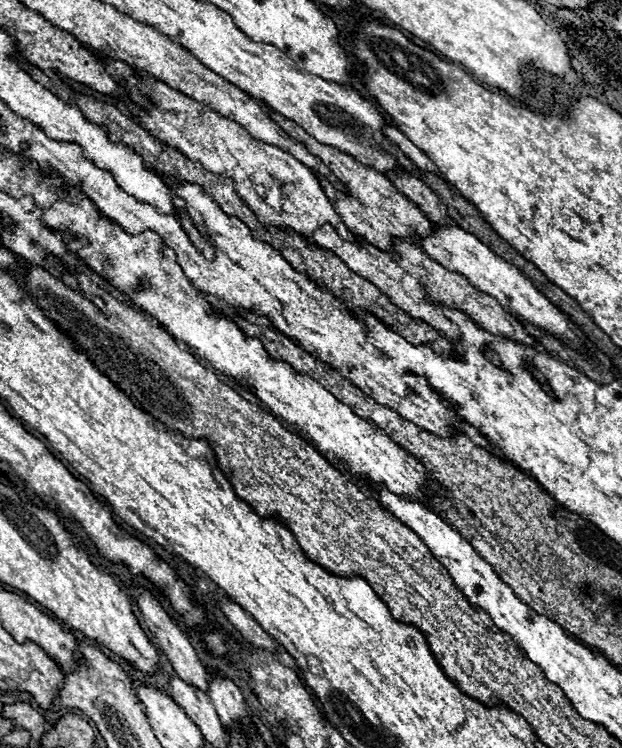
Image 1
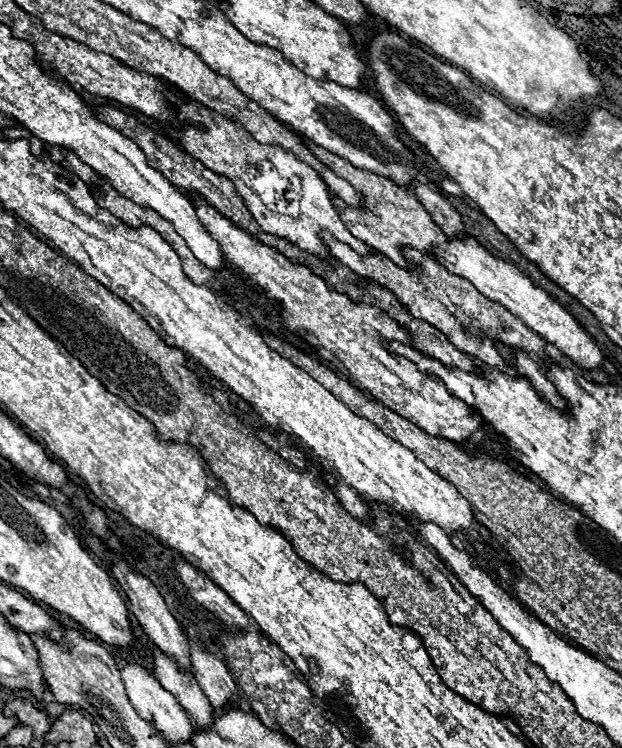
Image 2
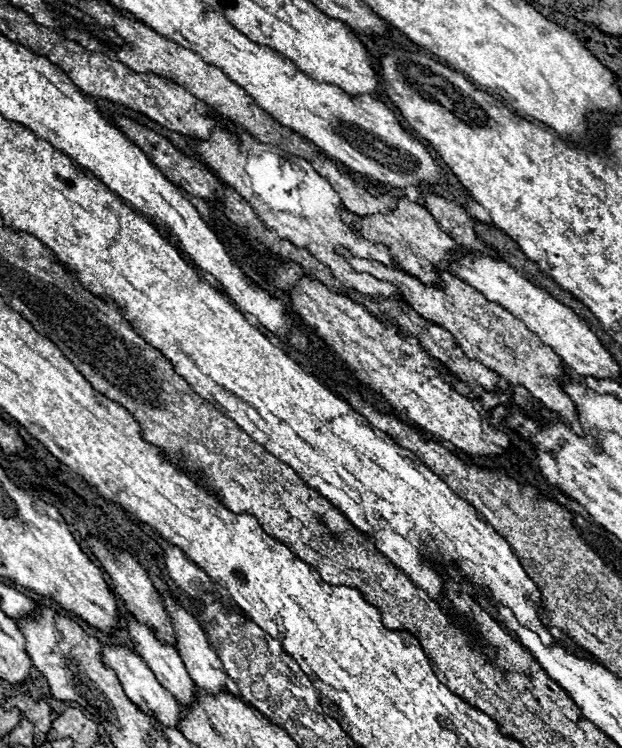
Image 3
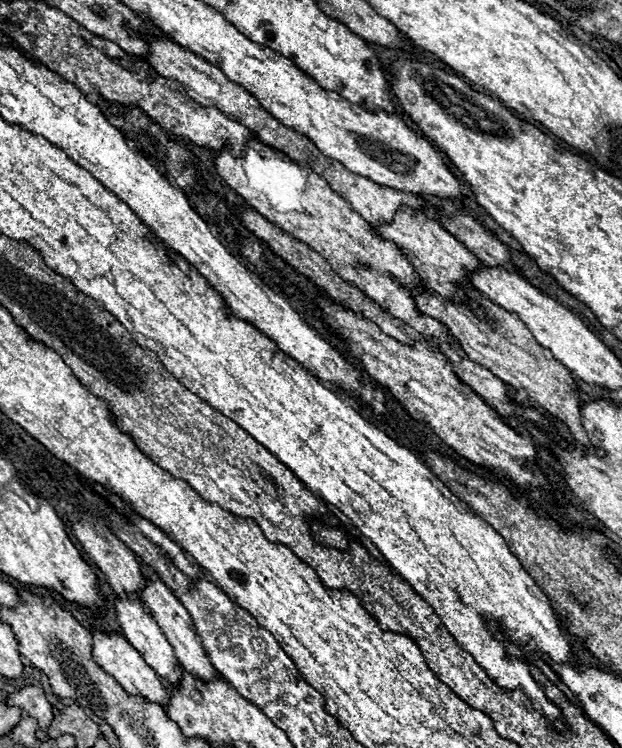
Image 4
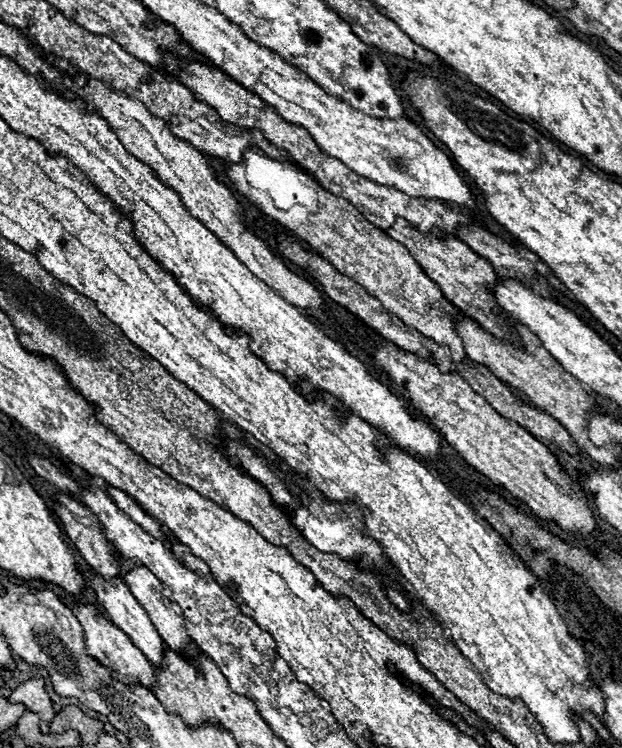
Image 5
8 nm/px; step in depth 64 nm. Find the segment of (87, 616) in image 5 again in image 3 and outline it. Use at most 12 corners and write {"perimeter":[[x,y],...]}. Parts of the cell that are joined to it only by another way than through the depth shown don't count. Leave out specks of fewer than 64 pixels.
{"perimeter":[[102,646],[126,696],[168,728],[180,706],[148,664],[124,646]]}

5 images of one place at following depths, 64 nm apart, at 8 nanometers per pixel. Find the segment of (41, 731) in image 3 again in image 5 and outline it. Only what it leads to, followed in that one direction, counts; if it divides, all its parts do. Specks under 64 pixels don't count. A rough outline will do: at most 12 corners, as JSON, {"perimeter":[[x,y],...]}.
{"perimeter":[[44,680],[20,684],[8,700],[24,704],[40,716],[40,730],[48,732],[54,704]]}

